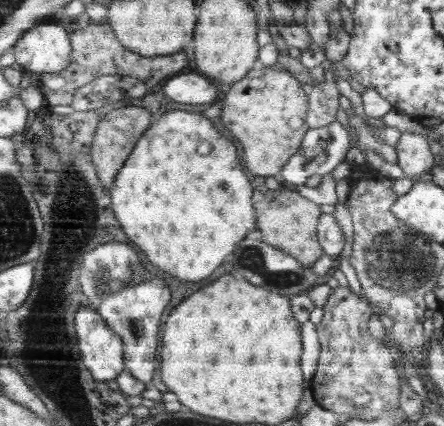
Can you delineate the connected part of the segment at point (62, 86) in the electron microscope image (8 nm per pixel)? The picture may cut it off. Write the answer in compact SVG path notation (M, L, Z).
M91 22L85 29L76 28L72 39L74 62L65 71L45 73L41 78L41 89L52 106L74 104L76 93L81 88L88 86L97 78L110 74L136 77L150 90L156 90L165 80L173 77L178 70L182 70L188 64L188 58L183 50L164 56L145 57L125 49L110 22Z

